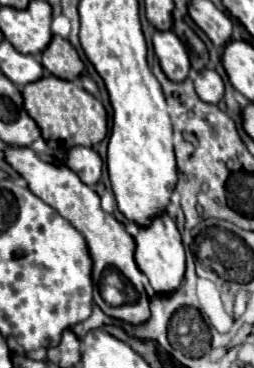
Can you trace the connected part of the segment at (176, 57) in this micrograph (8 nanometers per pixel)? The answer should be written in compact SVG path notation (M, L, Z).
M155 30L153 34L153 48L155 54L161 62L163 72L167 74L169 80L177 82L177 80L185 80L189 74L189 56L187 56L187 48L185 44L175 36L175 32L171 30Z

